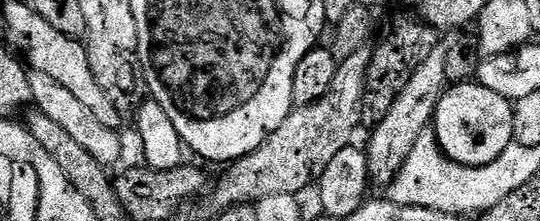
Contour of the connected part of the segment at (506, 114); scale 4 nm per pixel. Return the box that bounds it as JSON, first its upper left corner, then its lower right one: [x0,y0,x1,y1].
[434,82,514,166]

